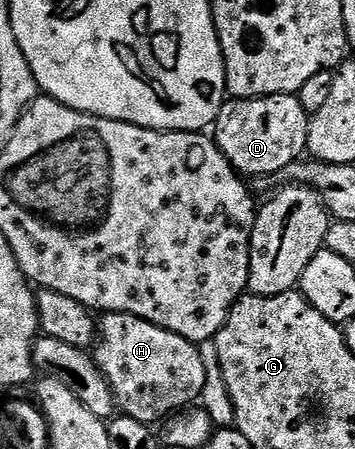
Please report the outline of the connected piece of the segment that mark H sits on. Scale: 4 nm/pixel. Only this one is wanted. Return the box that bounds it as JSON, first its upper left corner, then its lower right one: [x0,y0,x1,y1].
[94,311,208,425]

